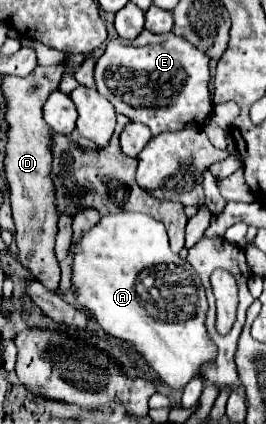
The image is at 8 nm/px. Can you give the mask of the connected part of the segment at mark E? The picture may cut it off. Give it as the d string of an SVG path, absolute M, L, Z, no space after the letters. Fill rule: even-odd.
M147 29L133 41L113 39L107 43L105 53L99 57L95 65L95 87L97 91L115 107L117 113L129 117L131 121L139 121L151 129L153 135L163 131L179 131L187 125L201 125L211 115L211 97L209 97L209 57L199 53L195 45L175 37L173 33L153 35Z

